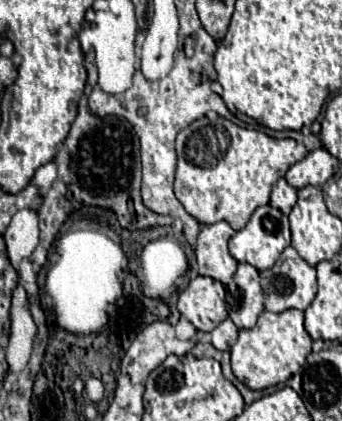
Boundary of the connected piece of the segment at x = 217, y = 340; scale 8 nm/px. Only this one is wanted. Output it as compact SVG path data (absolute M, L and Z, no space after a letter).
M225 319L223 323L219 323L213 331L211 331L211 345L215 349L221 351L229 351L231 345L237 341L237 333L239 329L235 327L235 323L231 319Z

